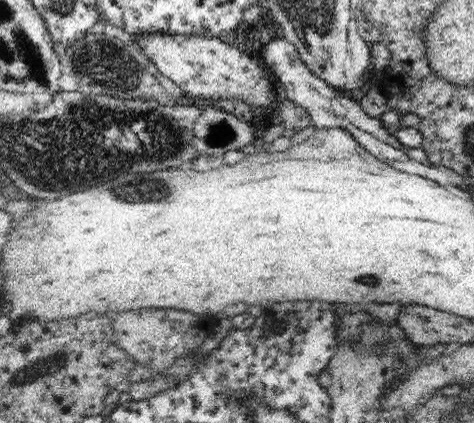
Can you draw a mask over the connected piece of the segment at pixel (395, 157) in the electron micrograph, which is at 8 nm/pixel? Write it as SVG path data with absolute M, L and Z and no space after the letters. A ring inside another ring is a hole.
M283 37L270 41L263 52L263 61L274 73L280 89L286 95L292 111L306 111L312 118L312 124L318 128L324 126L346 126L358 142L364 144L372 154L380 160L392 165L399 170L408 173L420 174L420 176L432 177L432 171L436 171L436 164L428 159L428 154L423 146L411 148L404 145L400 138L386 132L386 127L380 119L370 118L363 110L364 104L344 98L324 78L312 72L312 68L304 62L297 48Z

